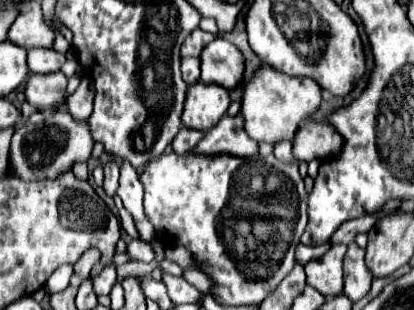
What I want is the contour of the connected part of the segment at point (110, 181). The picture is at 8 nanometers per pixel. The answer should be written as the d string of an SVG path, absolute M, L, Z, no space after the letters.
M108 162L104 166L104 192L106 196L114 196L118 190L118 164L116 162Z

